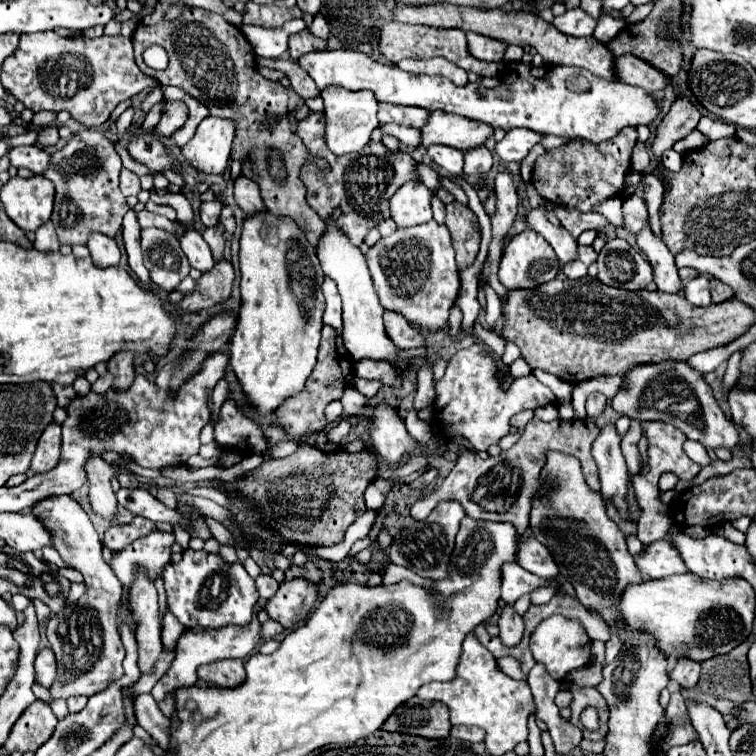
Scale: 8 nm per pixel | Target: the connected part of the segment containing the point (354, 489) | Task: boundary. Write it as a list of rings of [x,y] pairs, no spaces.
[[[301,445],[295,453],[283,459],[269,459],[255,471],[247,473],[243,481],[239,481],[239,489],[253,503],[253,509],[259,505],[267,517],[265,523],[277,529],[285,541],[297,541],[307,545],[333,545],[341,543],[347,527],[367,511],[363,501],[363,491],[369,481],[375,477],[377,457],[369,451],[363,453],[323,453],[311,445]]]

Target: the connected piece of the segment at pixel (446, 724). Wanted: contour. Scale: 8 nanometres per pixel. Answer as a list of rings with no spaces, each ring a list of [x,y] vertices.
[[[413,697],[397,707],[397,711],[393,711],[393,715],[385,721],[383,729],[421,735],[429,739],[445,739],[449,737],[451,729],[449,707],[445,707],[445,703]]]

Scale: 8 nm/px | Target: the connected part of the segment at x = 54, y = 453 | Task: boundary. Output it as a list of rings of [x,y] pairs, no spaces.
[[[51,421],[37,443],[31,471],[45,473],[45,471],[53,469],[59,463],[59,453],[61,453],[61,427],[59,427],[59,423]]]

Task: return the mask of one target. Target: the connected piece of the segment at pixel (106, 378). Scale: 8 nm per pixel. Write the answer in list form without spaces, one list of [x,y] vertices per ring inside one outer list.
[[[107,371],[105,375],[101,375],[101,377],[91,385],[91,391],[95,391],[95,393],[105,393],[111,385],[113,385],[113,375]]]

